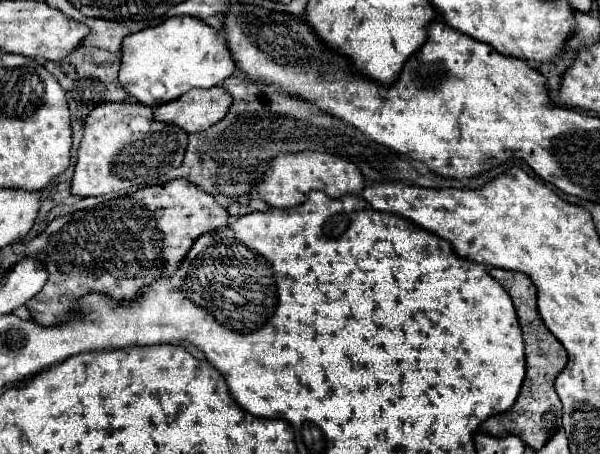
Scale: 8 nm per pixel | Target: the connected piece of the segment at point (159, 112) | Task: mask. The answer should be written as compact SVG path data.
M216 86L210 90L194 88L174 102L166 102L154 110L154 120L174 124L184 132L202 132L224 118L232 104L232 96Z

